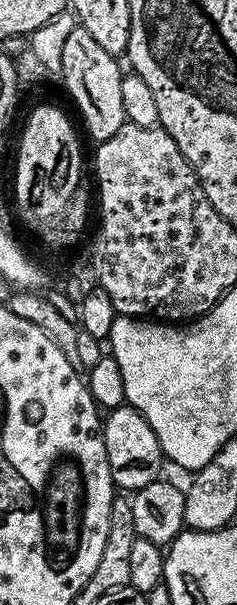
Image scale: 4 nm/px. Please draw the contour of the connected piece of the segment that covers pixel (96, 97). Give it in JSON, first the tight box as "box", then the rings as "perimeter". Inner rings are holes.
{"box":[60,27,127,143],"perimeter":[[[74,27],[66,45],[63,46],[63,63],[60,76],[65,77],[65,89],[71,100],[77,104],[81,117],[85,120],[85,129],[100,143],[111,139],[119,127],[127,122],[123,111],[123,87],[121,78],[123,69],[117,66],[118,58],[114,54],[103,51],[99,43],[87,30]]]}

